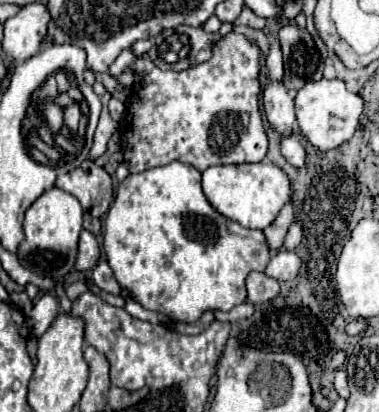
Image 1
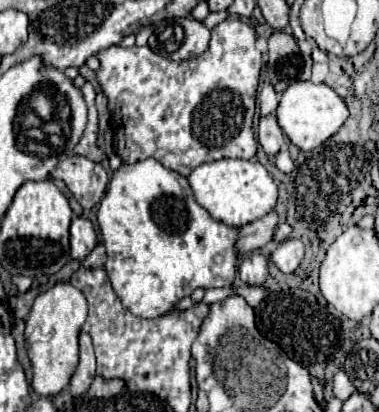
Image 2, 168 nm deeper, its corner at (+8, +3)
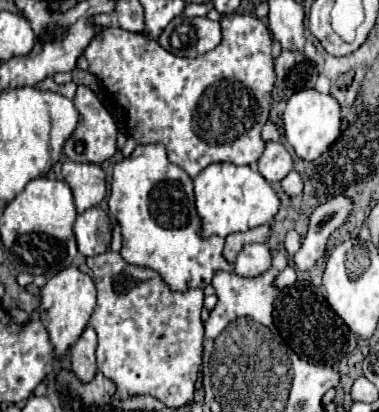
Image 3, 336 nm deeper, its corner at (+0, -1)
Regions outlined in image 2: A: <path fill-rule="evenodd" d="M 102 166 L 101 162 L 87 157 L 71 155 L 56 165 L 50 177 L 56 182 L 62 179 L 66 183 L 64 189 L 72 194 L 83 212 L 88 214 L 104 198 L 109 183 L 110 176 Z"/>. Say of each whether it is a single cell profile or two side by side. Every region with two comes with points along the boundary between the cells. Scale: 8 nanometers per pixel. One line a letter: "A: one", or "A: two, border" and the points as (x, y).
A: one

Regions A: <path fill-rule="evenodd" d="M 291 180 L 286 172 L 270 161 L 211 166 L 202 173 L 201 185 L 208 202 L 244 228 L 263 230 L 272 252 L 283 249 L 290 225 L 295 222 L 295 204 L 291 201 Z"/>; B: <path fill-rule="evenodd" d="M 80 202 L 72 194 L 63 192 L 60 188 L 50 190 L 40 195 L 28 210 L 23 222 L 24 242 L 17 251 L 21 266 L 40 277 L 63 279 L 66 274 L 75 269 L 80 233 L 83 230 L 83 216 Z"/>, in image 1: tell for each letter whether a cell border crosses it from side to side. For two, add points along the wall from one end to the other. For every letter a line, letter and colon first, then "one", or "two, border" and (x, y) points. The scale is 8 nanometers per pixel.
A: two, border (291, 201), (278, 212), (276, 217), (263, 230)
B: one

